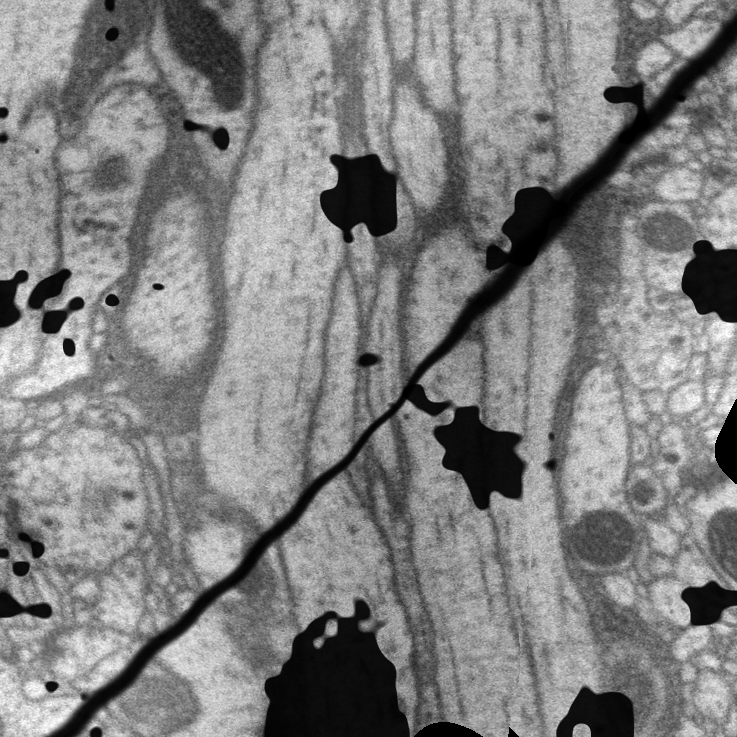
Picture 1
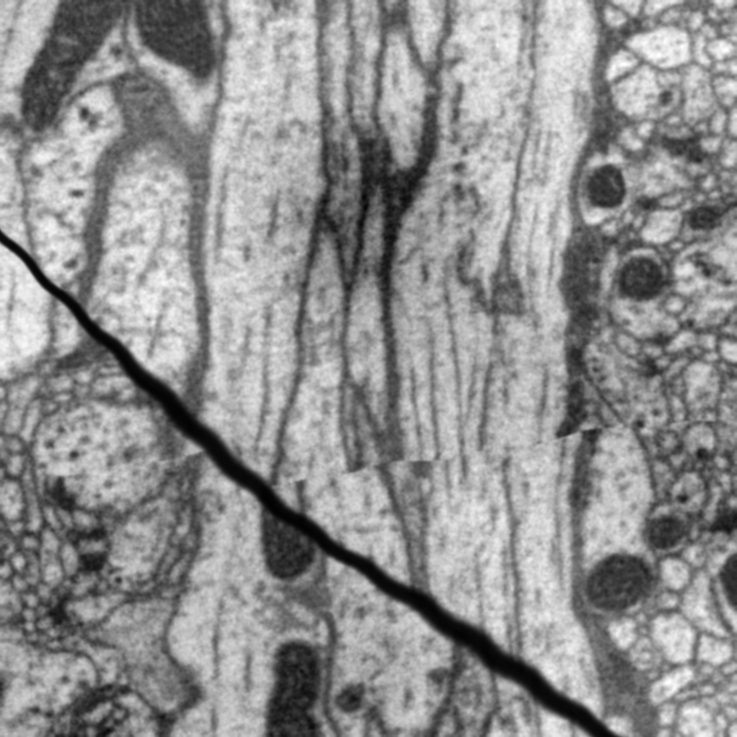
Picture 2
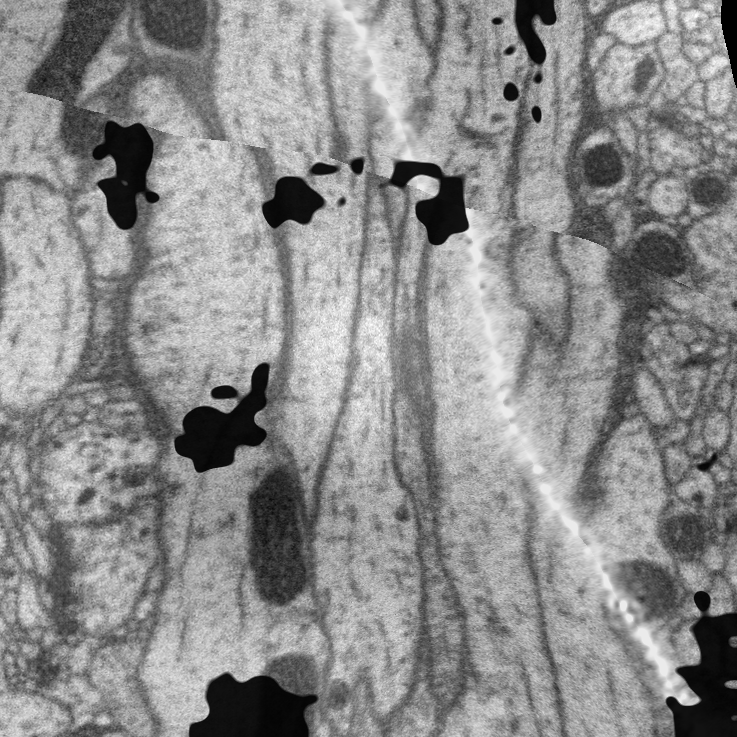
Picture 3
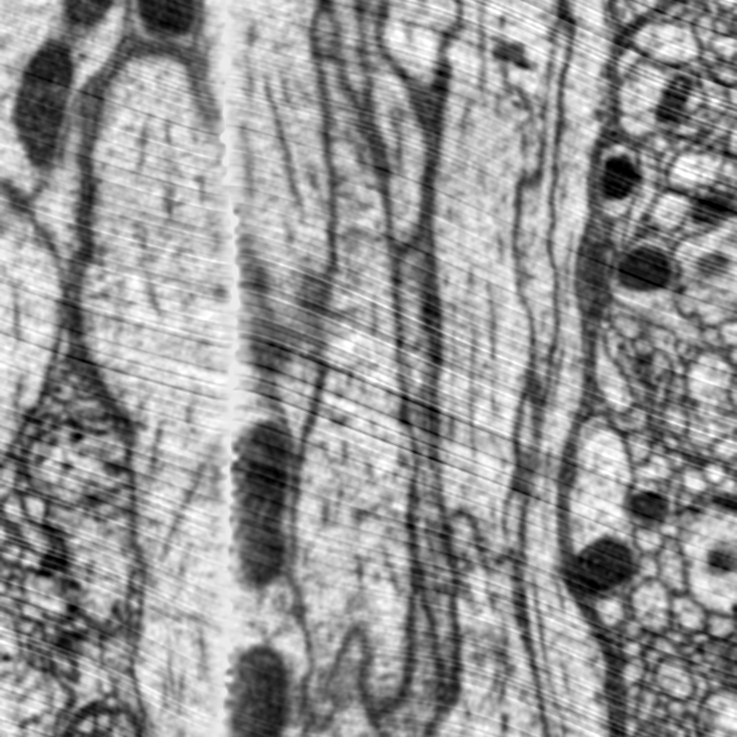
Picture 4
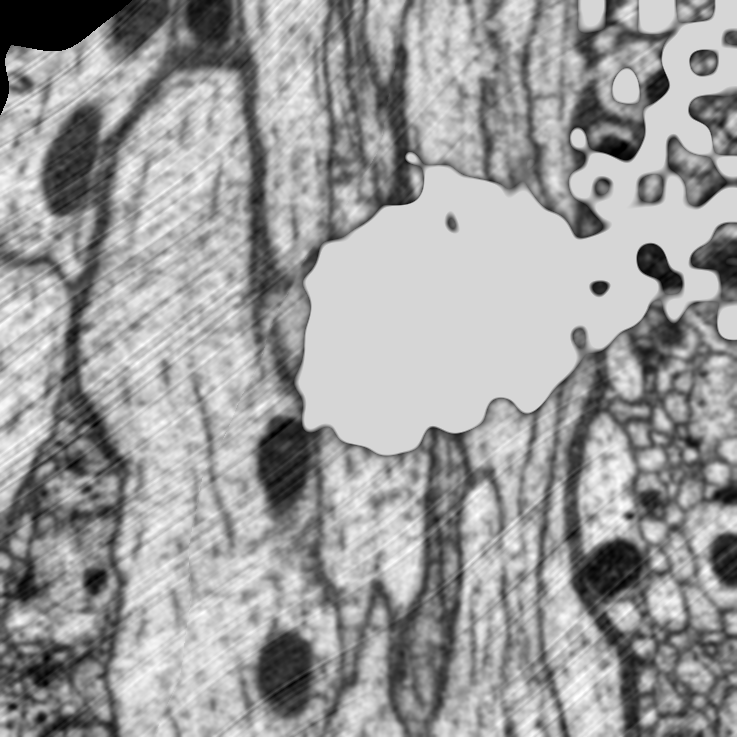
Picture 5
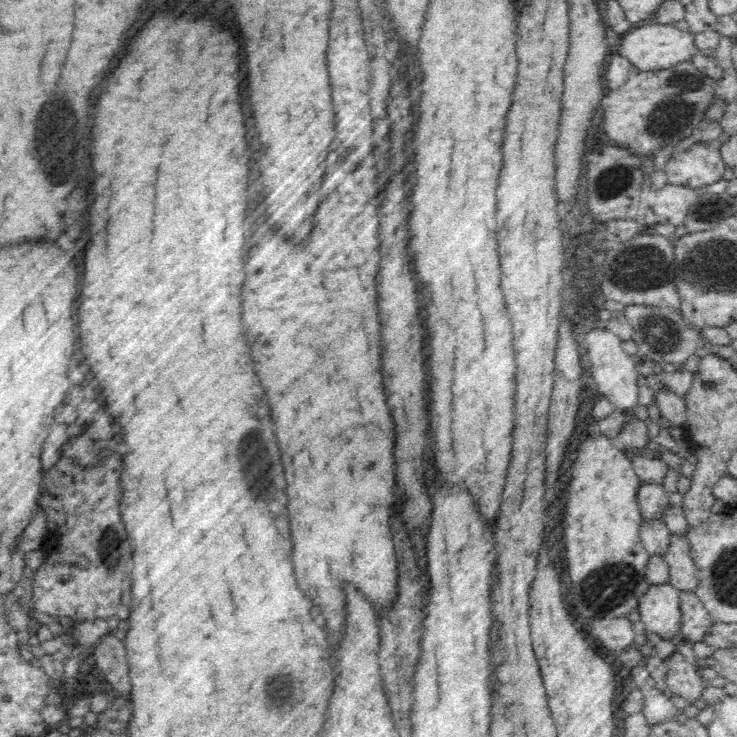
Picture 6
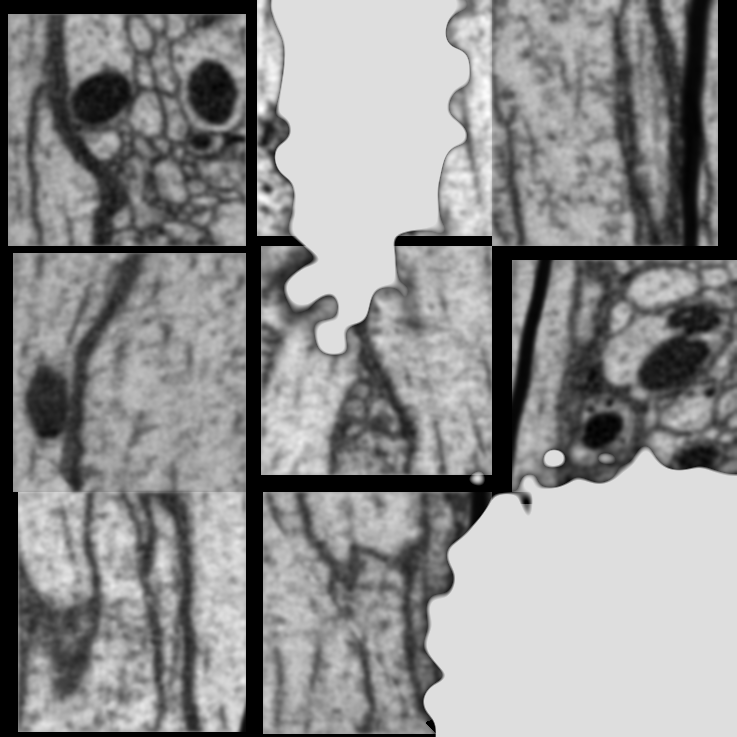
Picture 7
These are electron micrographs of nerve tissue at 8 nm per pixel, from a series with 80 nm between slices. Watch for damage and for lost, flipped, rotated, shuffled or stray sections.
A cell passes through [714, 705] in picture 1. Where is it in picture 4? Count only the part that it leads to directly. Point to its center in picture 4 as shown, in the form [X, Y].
[671, 676]

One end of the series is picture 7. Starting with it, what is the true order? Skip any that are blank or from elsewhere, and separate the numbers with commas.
7, 6, 5, 4, 3, 2, 1

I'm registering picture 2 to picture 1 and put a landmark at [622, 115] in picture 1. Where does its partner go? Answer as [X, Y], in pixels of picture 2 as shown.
[588, 120]

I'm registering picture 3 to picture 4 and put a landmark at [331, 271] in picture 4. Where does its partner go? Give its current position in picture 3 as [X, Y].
[350, 306]

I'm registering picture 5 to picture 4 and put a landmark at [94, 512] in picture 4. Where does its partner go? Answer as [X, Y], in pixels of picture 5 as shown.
[84, 542]

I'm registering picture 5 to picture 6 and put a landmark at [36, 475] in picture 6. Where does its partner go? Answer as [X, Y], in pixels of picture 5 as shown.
[19, 515]

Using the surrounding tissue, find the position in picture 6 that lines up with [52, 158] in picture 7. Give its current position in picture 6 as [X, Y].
[559, 649]

